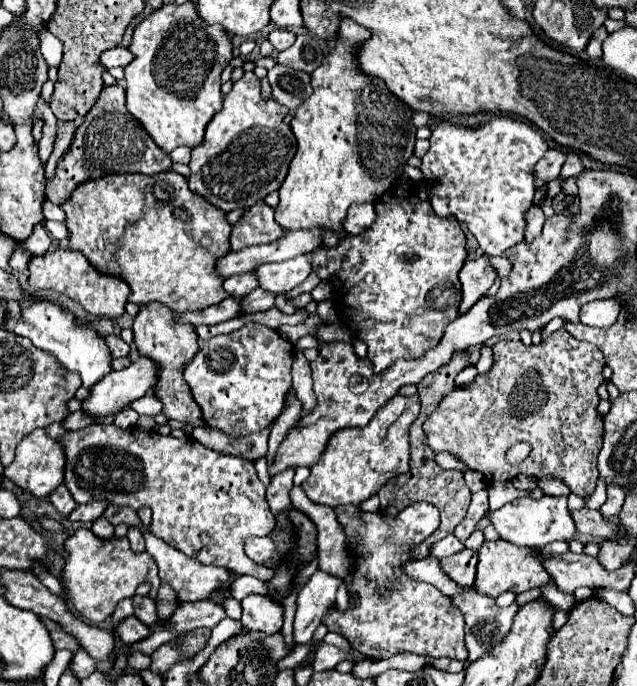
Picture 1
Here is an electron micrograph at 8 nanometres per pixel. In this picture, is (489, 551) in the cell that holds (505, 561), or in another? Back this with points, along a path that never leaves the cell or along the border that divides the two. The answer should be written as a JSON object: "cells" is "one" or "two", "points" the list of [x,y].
{"cells":"one","points":[[495,556]]}

